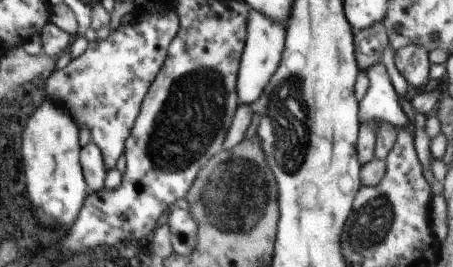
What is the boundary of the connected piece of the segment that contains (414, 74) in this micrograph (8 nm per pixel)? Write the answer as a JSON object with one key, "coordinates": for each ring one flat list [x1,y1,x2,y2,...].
{"coordinates":[[409,44,403,46,399,50,395,50,395,66,399,70,399,74,407,80,409,86,413,88,423,88,427,82,427,50,423,46,417,44]]}

